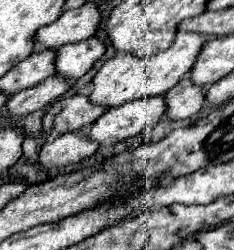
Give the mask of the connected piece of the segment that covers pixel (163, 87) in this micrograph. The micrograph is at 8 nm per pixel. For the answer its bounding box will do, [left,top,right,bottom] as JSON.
[90,32,206,106]

